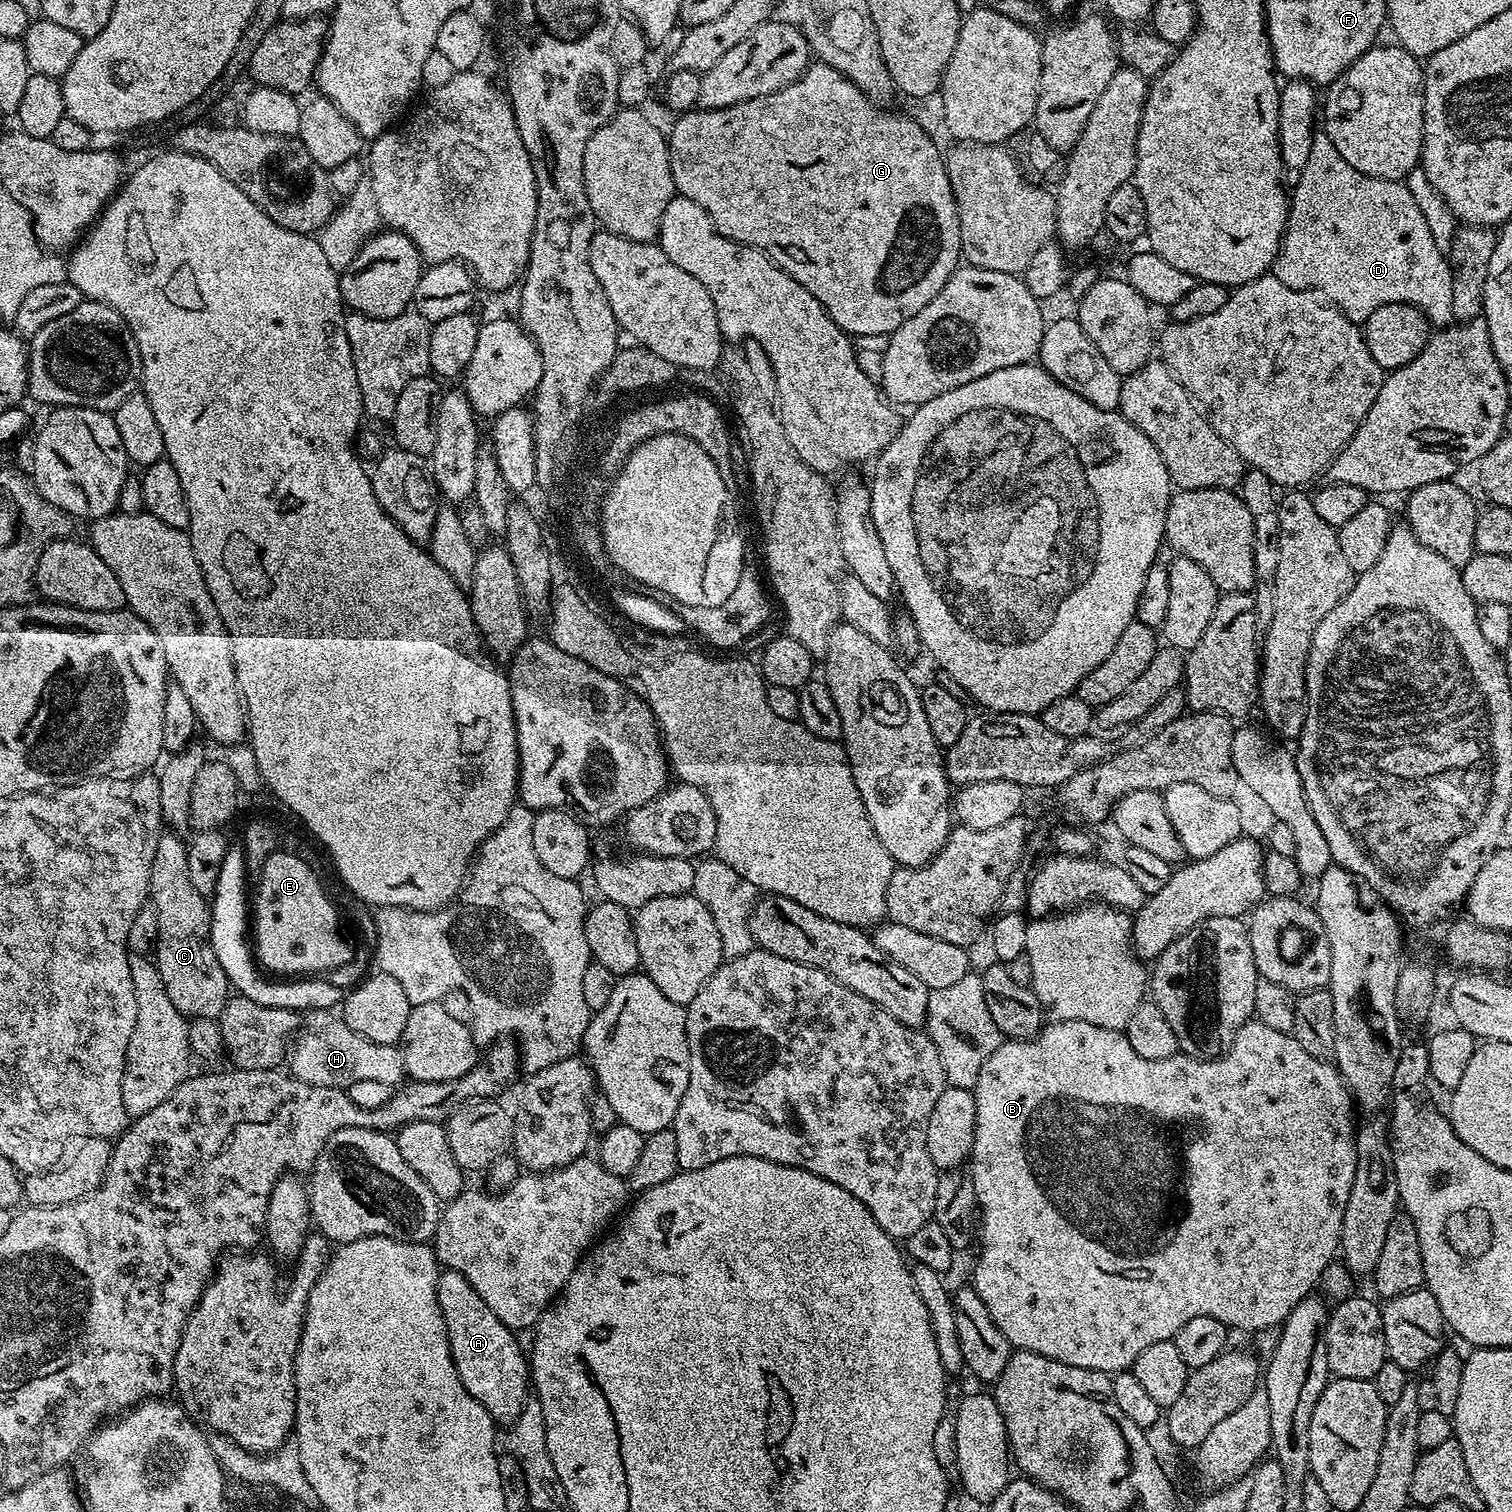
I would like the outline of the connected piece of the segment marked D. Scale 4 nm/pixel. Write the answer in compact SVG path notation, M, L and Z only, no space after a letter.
M1323 130L1317 131L1314 146L1310 149L1310 158L1306 162L1306 170L1302 170L1298 182L1291 189L1288 225L1284 227L1284 241L1280 243L1280 252L1276 255L1276 262L1272 265L1270 272L1271 275L1278 278L1278 282L1282 282L1294 290L1319 292L1320 295L1332 301L1343 316L1350 318L1350 322L1355 324L1363 325L1364 320L1370 318L1370 314L1374 314L1374 310L1378 310L1378 306L1386 306L1390 302L1414 306L1428 319L1428 323L1433 329L1443 330L1453 323L1452 267L1448 265L1447 255L1438 252L1433 235L1430 234L1430 229L1426 226L1426 221L1422 218L1422 213L1418 210L1418 205L1414 202L1413 195L1410 194L1406 184L1399 180L1370 178L1366 174L1354 170L1354 166L1350 166L1350 162L1346 162L1346 158L1342 158L1342 154L1338 154L1338 150L1334 150L1334 142L1330 142L1330 138Z

